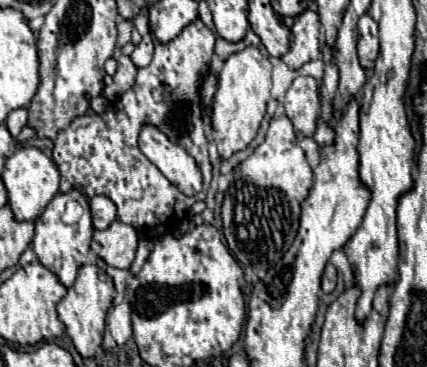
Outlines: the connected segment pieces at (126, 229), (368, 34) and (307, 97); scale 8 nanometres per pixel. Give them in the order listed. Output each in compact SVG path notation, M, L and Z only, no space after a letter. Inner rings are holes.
M112 222L106 230L94 230L92 250L114 268L130 268L138 246L134 228L122 222Z
M364 14L358 20L358 32L360 32L360 40L358 40L360 64L366 72L370 72L374 68L376 58L378 58L378 28L376 28L376 22L368 14Z
M296 76L284 98L284 110L296 134L312 136L318 118L318 86L312 76Z

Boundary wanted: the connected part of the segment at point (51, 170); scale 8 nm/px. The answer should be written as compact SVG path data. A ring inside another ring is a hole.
M20 146L8 158L6 168L2 172L2 180L8 190L8 202L10 202L10 208L16 216L16 220L36 220L42 214L42 210L46 208L46 204L58 192L60 172L58 172L58 166L54 164L54 160L46 152L42 152L40 148Z

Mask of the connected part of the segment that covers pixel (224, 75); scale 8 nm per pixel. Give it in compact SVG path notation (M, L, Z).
M246 46L226 58L212 104L212 140L222 160L230 158L238 150L244 150L256 138L266 114L266 102L270 98L270 70L270 60L256 46Z

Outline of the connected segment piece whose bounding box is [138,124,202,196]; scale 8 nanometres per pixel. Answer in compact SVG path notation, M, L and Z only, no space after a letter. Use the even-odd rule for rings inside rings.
M144 124L142 130L140 130L140 150L142 154L160 168L160 172L180 190L184 192L186 196L196 196L200 190L202 190L202 174L200 174L200 168L196 164L196 160L180 146L180 144L174 144L168 140L168 136L154 124Z

